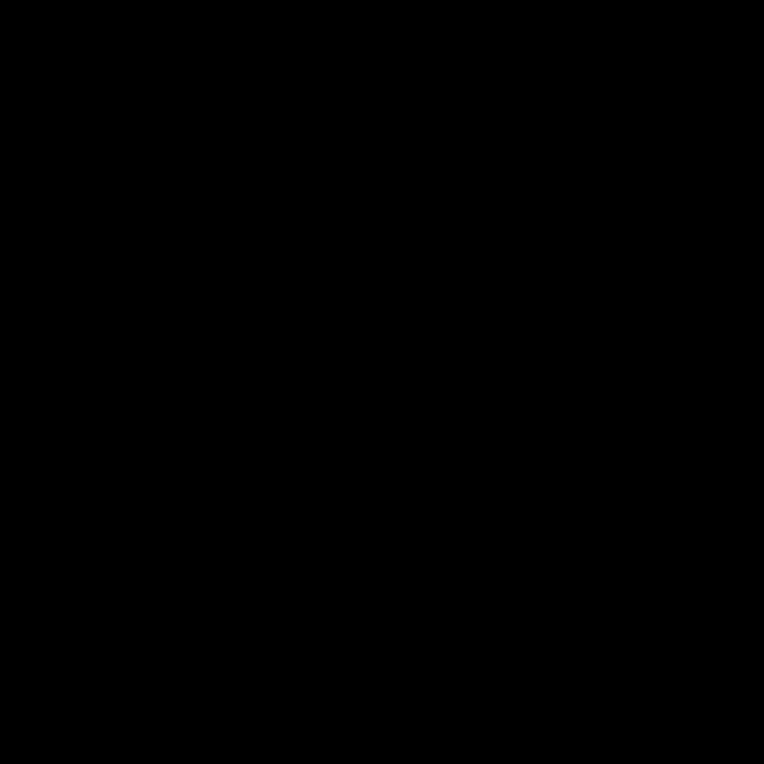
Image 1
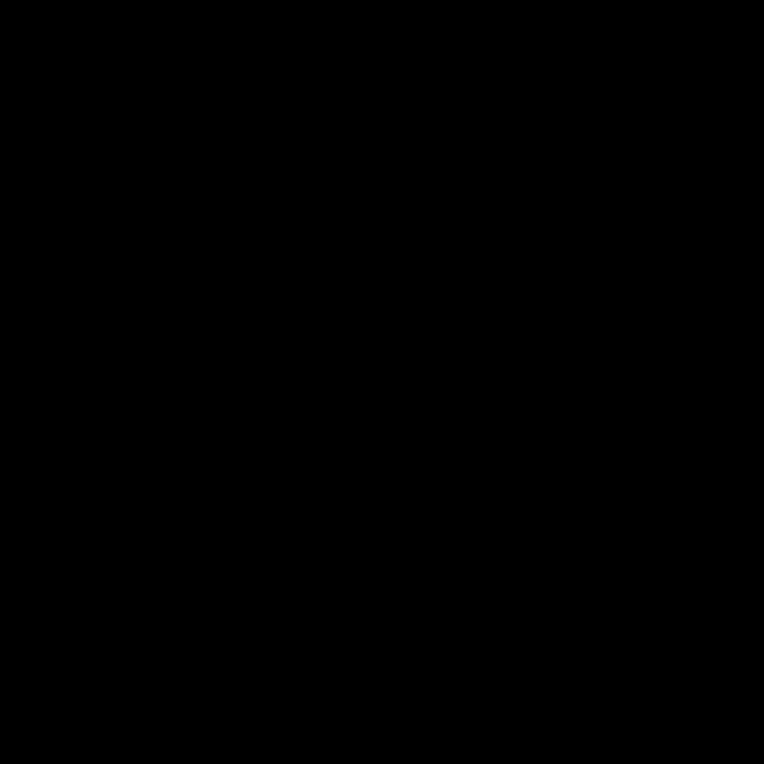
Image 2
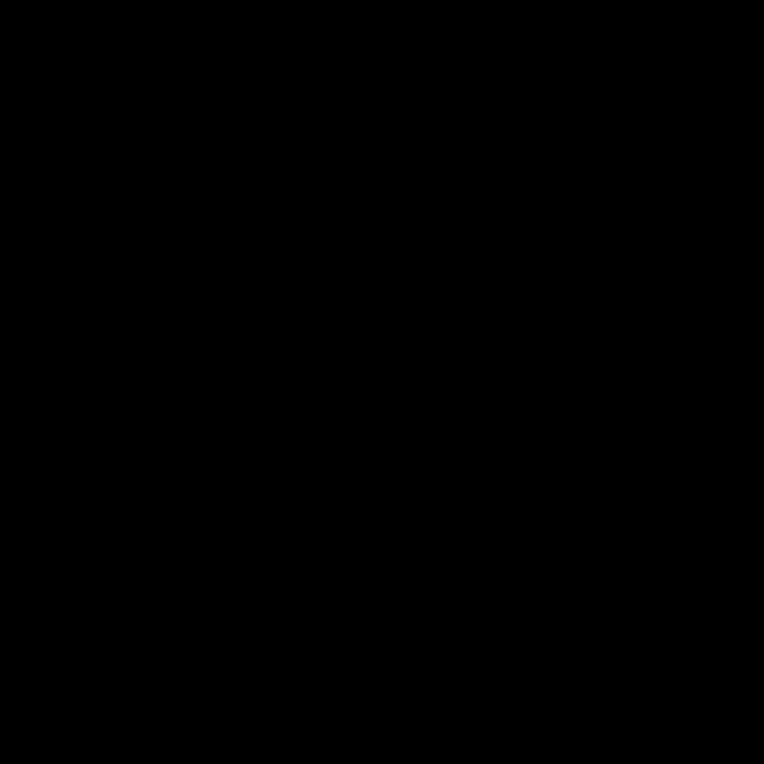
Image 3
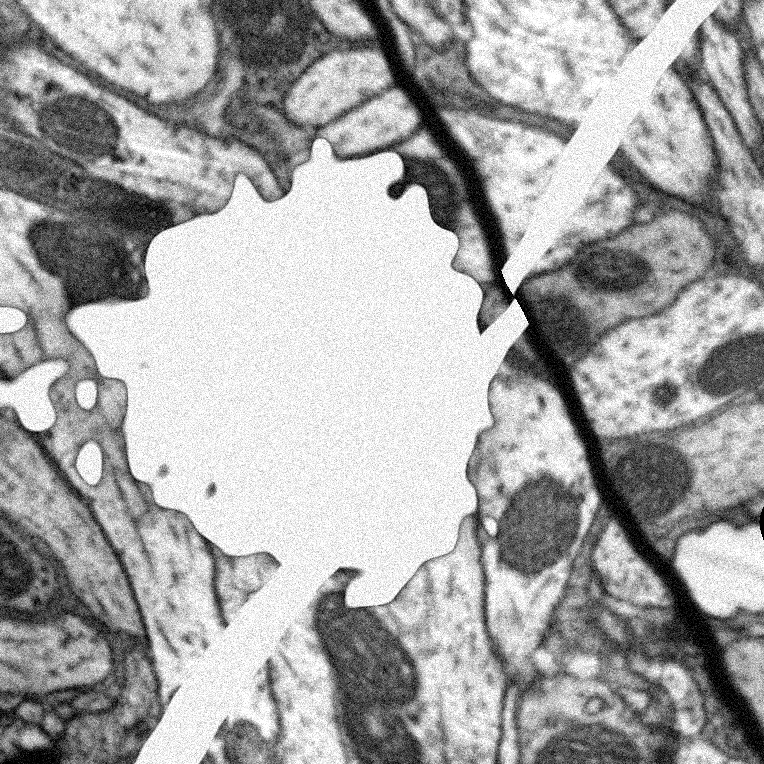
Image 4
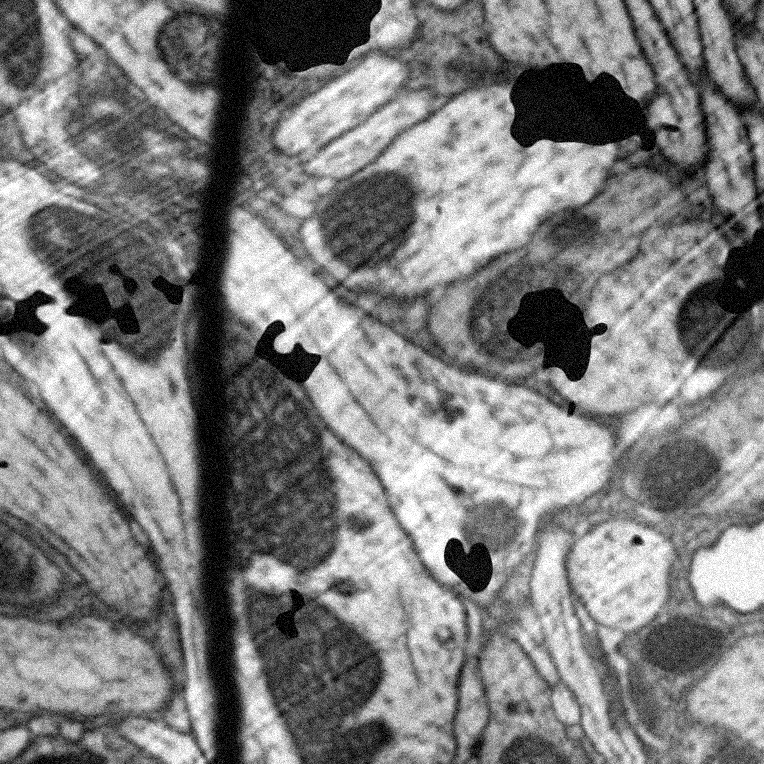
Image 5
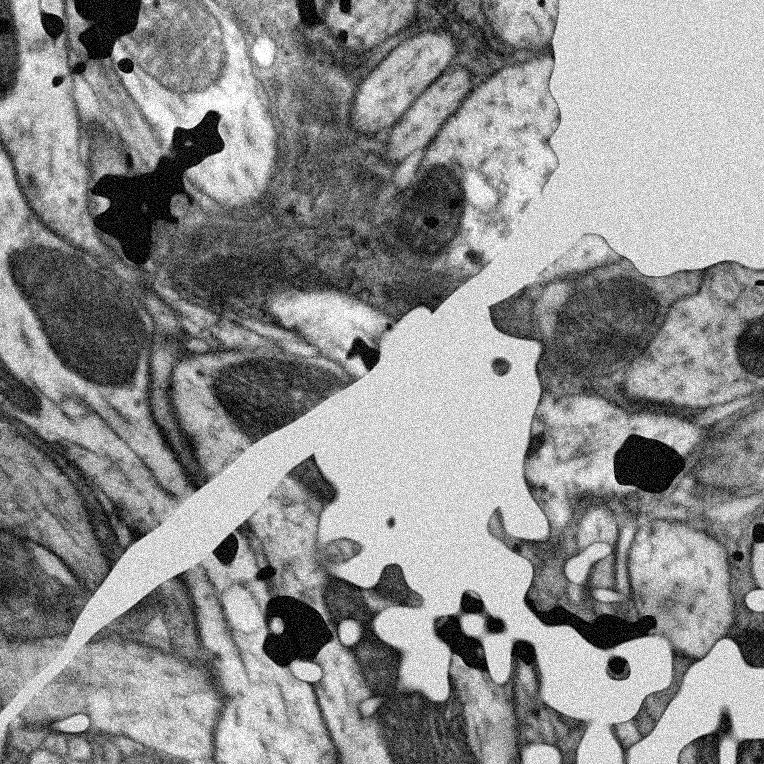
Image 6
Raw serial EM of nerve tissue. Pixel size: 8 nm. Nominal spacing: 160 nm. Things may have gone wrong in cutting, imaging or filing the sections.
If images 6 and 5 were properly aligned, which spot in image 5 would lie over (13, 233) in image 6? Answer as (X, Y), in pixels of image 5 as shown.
(27, 198)

